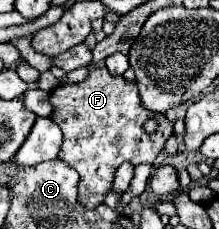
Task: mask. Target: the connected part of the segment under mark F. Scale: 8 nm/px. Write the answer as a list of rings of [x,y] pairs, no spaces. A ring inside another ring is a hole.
[[[105,67],[91,69],[87,79],[81,83],[55,87],[51,91],[51,105],[51,119],[63,131],[59,159],[79,173],[79,197],[89,205],[89,209],[105,201],[105,195],[113,187],[115,171],[123,161],[133,161],[133,165],[153,163],[173,133],[173,125],[163,113],[149,113],[141,105],[135,81],[127,83],[123,77],[111,75]],[[147,119],[155,119],[159,123],[149,135],[143,129]]]

